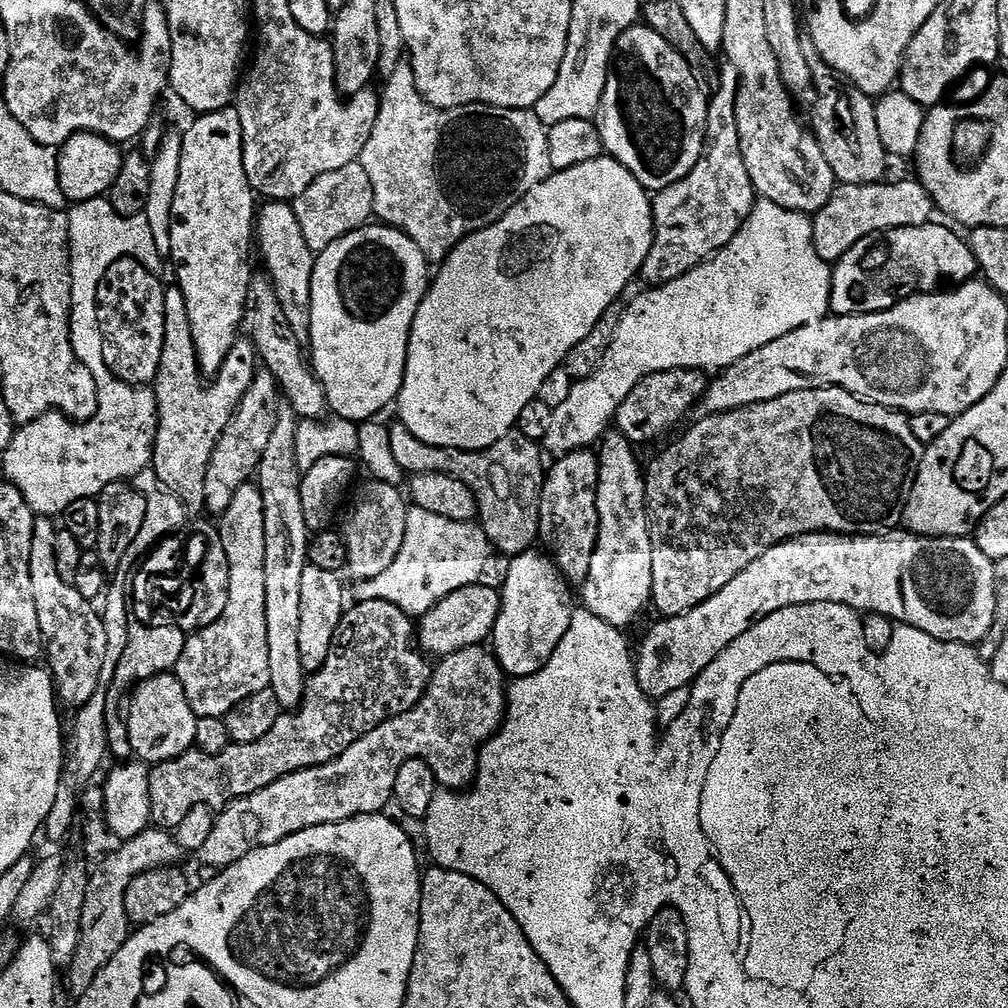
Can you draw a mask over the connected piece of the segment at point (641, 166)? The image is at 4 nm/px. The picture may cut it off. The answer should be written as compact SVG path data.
M640 22L633 24L631 28L627 28L626 31L616 39L616 50L612 53L611 64L608 65L606 90L600 99L600 108L596 112L594 121L597 130L600 132L602 142L604 143L605 153L622 166L626 166L626 170L630 170L630 174L634 174L634 178L638 178L638 182L643 188L648 189L649 193L655 194L662 191L666 186L674 186L682 178L686 178L686 174L690 174L690 170L694 170L694 166L700 160L700 155L704 153L709 101L706 92L704 96L704 91L705 89L694 78L690 66L684 61L678 49L670 46L670 42L666 42L666 38L662 38L662 34L658 34L654 29Z

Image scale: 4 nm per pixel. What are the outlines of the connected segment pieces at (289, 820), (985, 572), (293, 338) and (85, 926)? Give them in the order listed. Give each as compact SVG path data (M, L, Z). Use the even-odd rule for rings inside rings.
M477 646L465 651L459 657L460 665L456 672L435 671L431 684L424 699L416 708L401 716L388 720L380 728L366 734L360 741L354 742L345 753L328 764L302 769L290 773L273 784L267 784L249 796L233 799L216 816L216 825L202 850L202 857L208 864L213 864L216 870L229 868L253 848L274 846L287 836L298 834L307 828L323 824L340 824L344 820L353 820L355 816L375 816L385 811L388 800L393 799L395 779L403 764L408 760L424 760L433 768L436 783L444 790L464 790L475 781L476 771L480 766L480 750L496 735L497 726L503 725L508 698L506 695L506 673L499 660L487 647Z
M897 530L882 536L850 536L839 532L808 532L804 536L795 536L793 540L784 540L781 544L774 545L770 550L766 550L766 554L762 554L757 560L750 562L750 566L746 566L746 570L742 570L742 574L738 574L738 578L734 578L729 584L722 586L722 590L718 590L718 594L714 594L706 602L702 602L702 606L681 616L661 619L659 621L661 624L654 625L648 637L641 642L640 652L638 648L638 655L635 657L636 677L641 690L644 691L645 697L659 698L670 694L673 690L682 690L695 684L699 676L706 670L706 666L710 666L710 662L714 662L714 658L718 658L718 654L722 654L722 650L726 650L730 646L730 642L742 638L742 634L746 634L746 630L753 628L759 620L765 620L767 616L786 606L813 604L814 602L834 602L842 606L850 606L861 614L872 613L887 616L897 625L930 634L930 638L938 638L942 642L950 642L951 644L976 646L989 636L992 628L996 625L996 607L998 606L996 565L993 560L986 558L986 554L982 554L982 550L978 550L975 539L963 536L917 536L916 533L907 530Z
M260 274L252 280L250 304L252 308L256 307L250 312L250 316L253 316L250 339L256 346L259 363L273 372L283 397L300 418L320 420L324 416L323 412L329 411L326 390L312 371L305 345L298 338L298 334L294 334L294 326L290 326L286 319L286 310L282 308L282 302L278 300L278 294L267 275Z
M149 830L138 834L133 840L125 840L121 843L117 852L111 852L105 855L99 861L100 864L90 875L90 886L86 886L86 910L82 910L82 938L78 942L78 950L76 956L72 959L70 967L67 969L68 984L72 987L73 997L79 998L84 995L90 985L94 982L94 978L98 978L98 974L110 962L110 958L114 958L114 954L118 954L118 950L128 940L130 935L130 923L126 912L126 894L130 889L130 884L134 882L137 875L148 869L167 868L177 863L176 859L182 856L182 849L176 843L173 833L168 830L160 830L164 832L155 832Z

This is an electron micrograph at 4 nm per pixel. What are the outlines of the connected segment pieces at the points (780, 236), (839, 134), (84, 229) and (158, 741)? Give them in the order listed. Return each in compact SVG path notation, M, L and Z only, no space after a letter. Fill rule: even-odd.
M757 199L738 234L734 234L732 241L715 256L669 284L653 287L648 290L652 292L644 292L627 301L622 322L618 322L618 330L614 330L614 338L600 359L598 370L590 378L575 381L566 402L552 409L554 422L542 441L543 447L556 452L557 457L591 449L613 427L616 412L622 402L626 402L630 390L650 374L679 368L723 370L746 358L746 354L762 350L762 346L774 342L774 338L782 338L782 334L810 326L810 322L818 322L829 315L832 268L814 246L812 222L811 215L791 212L769 200Z
M802 39L802 51L806 54L806 62L810 62L815 96L810 128L822 146L822 154L826 154L826 162L830 162L830 170L834 170L840 184L881 183L890 157L882 146L882 134L878 134L876 100L820 59L812 40Z
M106 198L84 200L69 209L68 229L71 244L71 321L70 342L77 354L102 350L102 330L98 322L98 286L114 262L136 260L151 272L159 273L162 257L146 214L122 216L110 206ZM73 208L73 209L72 209Z
M174 674L155 676L144 681L131 693L132 705L126 711L128 729L130 730L130 746L132 747L135 759L149 766L165 764L168 760L177 760L183 752L189 751L196 742L196 722L198 717L186 698L186 690L182 682Z

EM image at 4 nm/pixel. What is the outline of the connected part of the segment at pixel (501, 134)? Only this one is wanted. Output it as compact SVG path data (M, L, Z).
M403 58L398 62L397 69L386 78L384 83L386 83L384 92L382 91L380 96L380 113L370 136L370 142L366 142L358 162L364 167L366 174L370 174L370 186L374 190L375 215L387 227L397 228L398 231L406 233L416 243L418 250L422 250L429 265L443 264L445 258L455 250L457 244L463 242L470 234L488 228L494 222L501 220L522 197L530 194L530 190L534 190L534 186L538 186L547 176L552 175L554 169L550 162L548 129L536 117L535 111L527 108L495 108L489 104L467 104L461 108L436 108L433 104L427 104L420 91L417 90L412 62L408 58Z

